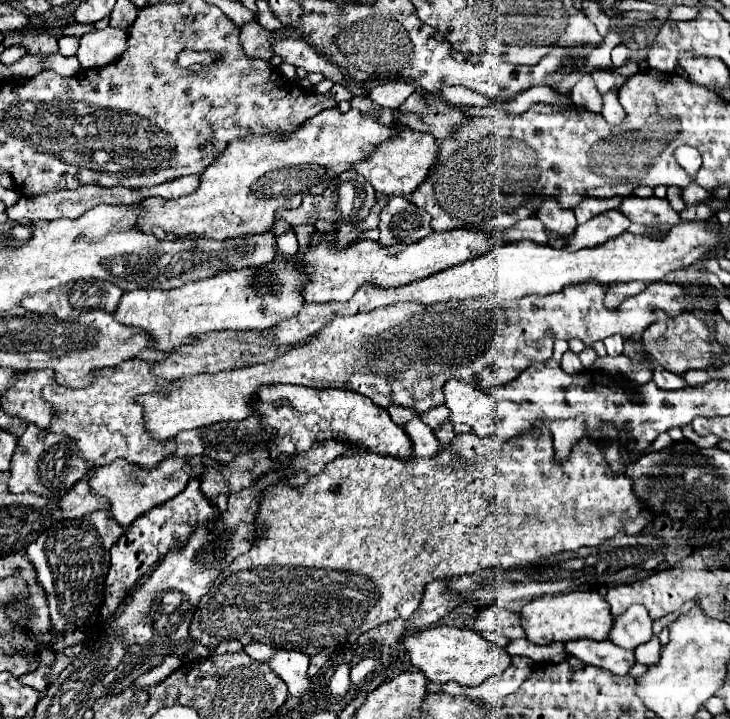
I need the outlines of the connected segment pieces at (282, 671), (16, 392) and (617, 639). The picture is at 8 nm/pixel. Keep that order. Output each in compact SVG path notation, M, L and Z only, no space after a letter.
M276 650L276 656L268 662L270 668L286 682L292 698L302 698L310 688L310 676L306 668L310 666L310 658L296 650Z
M32 370L20 376L20 382L2 396L4 412L48 428L54 420L54 406L44 400L42 388L54 382L52 370Z
M640 604L630 606L614 620L608 638L626 650L634 650L640 644L646 644L652 638L652 618L648 616L648 610Z

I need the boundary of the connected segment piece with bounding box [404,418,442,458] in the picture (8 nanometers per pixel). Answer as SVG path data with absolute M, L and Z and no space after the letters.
M414 418L412 422L408 422L404 426L406 434L410 436L412 444L414 444L414 454L416 456L434 456L438 452L442 452L442 442L434 436L432 428L426 426L420 418Z

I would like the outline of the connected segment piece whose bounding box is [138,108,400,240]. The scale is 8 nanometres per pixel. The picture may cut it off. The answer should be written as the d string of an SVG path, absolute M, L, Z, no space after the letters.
M328 108L328 110L322 110L318 116L310 118L298 132L294 132L294 136L250 136L250 138L242 138L242 140L234 140L230 142L230 146L222 152L222 156L218 156L218 160L214 160L214 164L210 164L210 168L206 168L200 176L202 176L202 182L200 182L200 188L194 192L194 194L188 194L188 196L182 196L182 198L176 198L176 200L162 200L162 198L148 198L144 202L140 202L142 206L148 208L148 212L140 218L138 226L144 230L144 232L150 232L150 234L156 234L158 238L166 238L166 240L172 240L172 238L234 238L234 236L242 236L242 234L258 234L258 232L268 232L272 230L274 222L278 220L278 214L280 210L292 210L292 208L298 208L302 204L302 198L308 196L308 194L322 194L328 184L332 180L336 180L338 174L346 172L352 168L352 164L358 164L362 160L366 160L382 142L398 136L400 130L398 130L398 122L386 126L382 122L378 122L378 114L372 112L372 114L362 114L360 110L350 110L346 114L342 114L338 108Z

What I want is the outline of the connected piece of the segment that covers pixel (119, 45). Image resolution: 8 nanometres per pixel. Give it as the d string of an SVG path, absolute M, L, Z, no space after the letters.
M106 28L94 30L80 38L80 46L76 58L80 60L82 68L100 68L114 62L122 52L128 48L126 44L128 34L120 28Z

